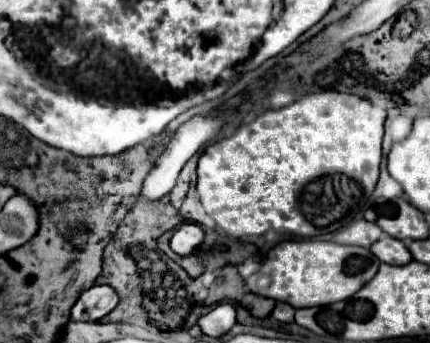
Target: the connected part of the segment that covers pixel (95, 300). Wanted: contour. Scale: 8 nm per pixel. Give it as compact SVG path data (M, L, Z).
M94 285L84 291L70 309L72 321L100 321L118 305L118 295L108 285Z

